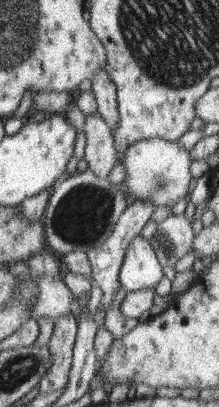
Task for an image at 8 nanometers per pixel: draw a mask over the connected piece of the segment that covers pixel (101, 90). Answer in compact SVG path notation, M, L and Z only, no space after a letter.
M99 70L99 74L93 78L92 83L92 92L96 97L98 113L100 113L113 133L118 128L120 122L114 84L111 82L106 70Z

